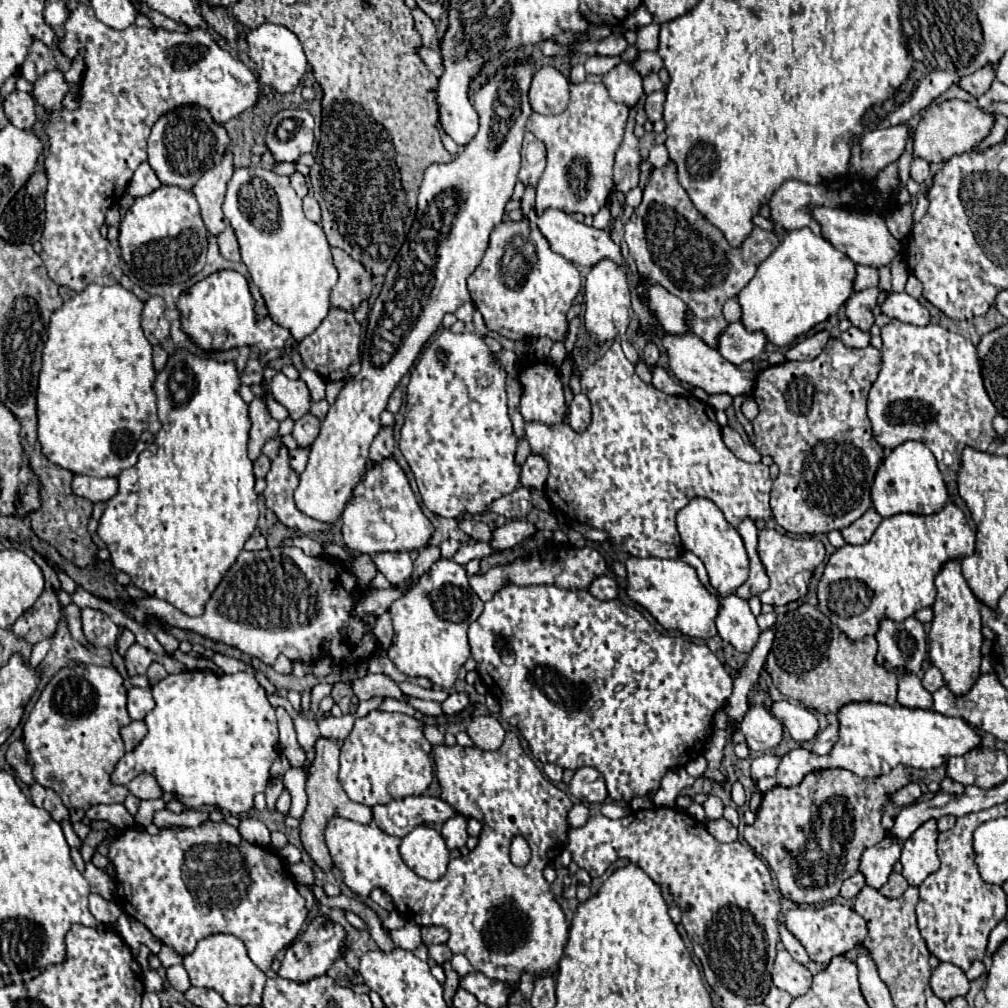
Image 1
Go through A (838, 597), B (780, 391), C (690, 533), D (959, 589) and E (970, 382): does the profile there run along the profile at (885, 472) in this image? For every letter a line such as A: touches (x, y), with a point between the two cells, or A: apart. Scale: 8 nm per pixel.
A: touches (916, 513)
B: touches (873, 480)
C: apart
D: apart
E: touches (926, 447)

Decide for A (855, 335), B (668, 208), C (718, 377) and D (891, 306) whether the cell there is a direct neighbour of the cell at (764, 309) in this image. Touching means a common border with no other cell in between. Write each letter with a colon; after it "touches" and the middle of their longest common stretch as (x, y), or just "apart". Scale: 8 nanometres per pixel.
A: apart
B: touches (758, 266)
C: apart
D: apart

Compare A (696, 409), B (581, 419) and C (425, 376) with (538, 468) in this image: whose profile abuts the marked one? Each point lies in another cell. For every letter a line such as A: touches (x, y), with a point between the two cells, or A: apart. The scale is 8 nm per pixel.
A: touches (547, 464)
B: apart
C: touches (519, 475)

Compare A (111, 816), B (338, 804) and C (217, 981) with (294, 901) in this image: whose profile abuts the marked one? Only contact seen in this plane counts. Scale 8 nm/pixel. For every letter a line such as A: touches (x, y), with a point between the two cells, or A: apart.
A: touches (127, 828)
B: apart
C: touches (238, 939)

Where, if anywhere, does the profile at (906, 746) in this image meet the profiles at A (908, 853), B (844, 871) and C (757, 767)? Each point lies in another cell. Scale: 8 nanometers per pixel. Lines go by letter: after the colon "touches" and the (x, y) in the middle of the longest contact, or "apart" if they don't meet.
A: apart
B: touches (845, 769)
C: touches (777, 767)

